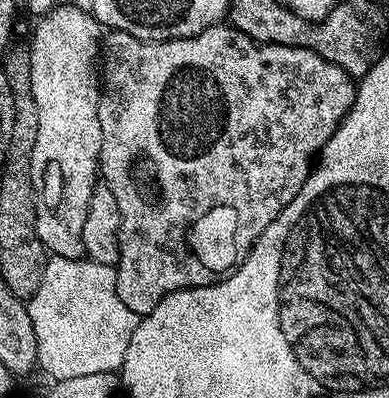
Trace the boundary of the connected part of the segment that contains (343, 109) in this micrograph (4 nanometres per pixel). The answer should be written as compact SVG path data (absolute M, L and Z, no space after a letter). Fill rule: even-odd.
M230 23L211 25L208 29L201 31L195 37L175 37L171 41L142 41L128 33L118 31L108 32L101 41L101 92L99 94L101 151L99 152L99 171L102 180L109 187L109 191L113 191L113 195L117 199L117 208L121 211L119 264L115 269L117 295L121 295L121 303L125 303L125 307L129 307L129 311L133 311L136 315L142 315L153 311L153 307L157 307L157 303L165 295L176 293L182 289L196 289L197 287L214 285L216 281L228 276L232 270L238 267L238 265L247 258L247 253L255 246L255 240L262 235L265 231L265 227L269 227L269 223L273 223L273 219L277 219L277 215L281 215L281 211L285 211L285 207L289 207L289 203L293 203L297 191L301 191L305 179L312 171L313 162L322 154L325 143L329 143L329 139L335 134L337 127L343 122L345 115L353 107L356 88L356 82L344 69L339 67L337 63L329 63L329 59L317 55L313 50L306 49L305 47L293 47L292 45L261 45L258 41L242 33L242 31Z

